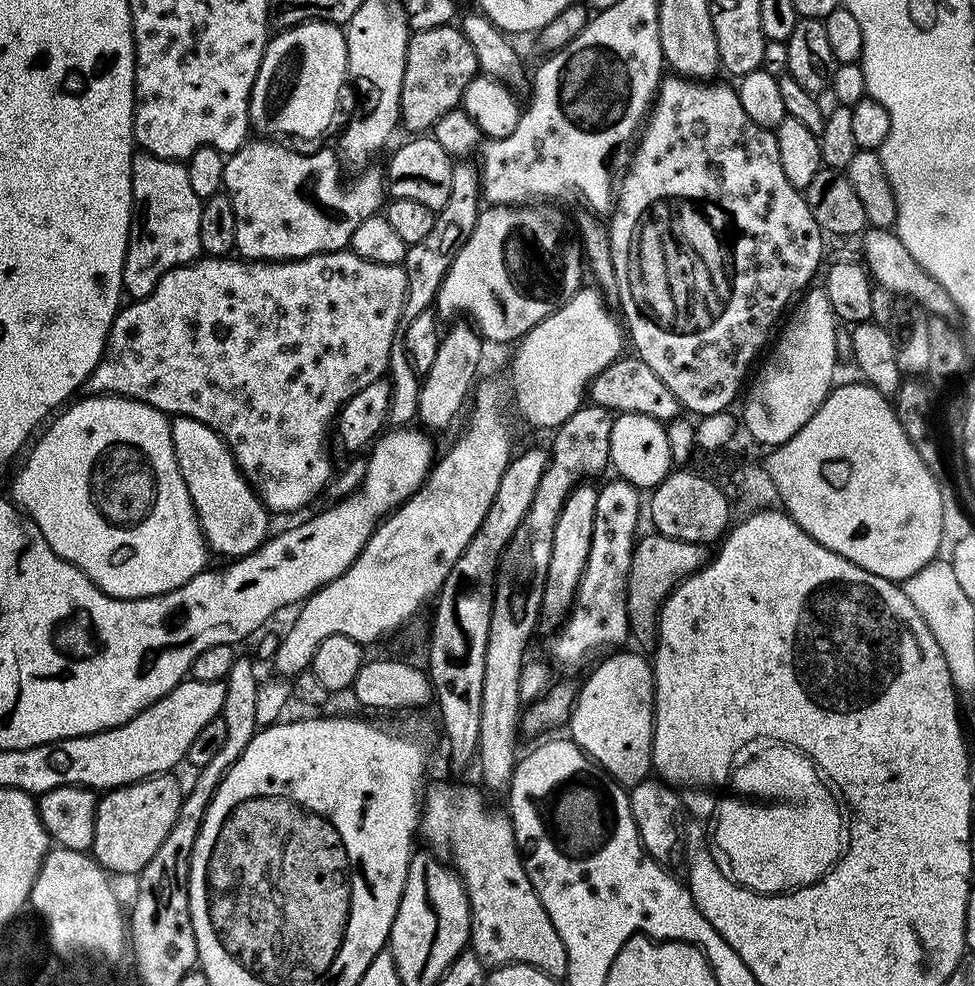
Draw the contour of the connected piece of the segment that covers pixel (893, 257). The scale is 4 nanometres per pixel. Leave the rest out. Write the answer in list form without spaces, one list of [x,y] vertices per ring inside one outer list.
[[[868,226],[864,228],[858,241],[860,241],[861,250],[864,251],[862,264],[877,289],[883,289],[896,298],[909,296],[920,307],[917,309],[929,317],[937,316],[950,321],[957,319],[958,313],[954,298],[950,298],[950,294],[946,294],[946,290],[939,285],[936,278],[930,278],[930,274],[926,274],[926,270],[922,270],[922,266],[918,266],[914,254],[910,254],[910,250],[906,250],[906,246],[902,246],[902,238],[898,238],[892,228]]]

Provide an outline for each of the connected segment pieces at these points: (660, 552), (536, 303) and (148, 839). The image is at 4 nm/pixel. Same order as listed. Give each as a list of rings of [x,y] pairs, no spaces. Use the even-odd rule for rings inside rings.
[[[651,534],[641,535],[632,550],[629,577],[627,578],[627,620],[628,634],[637,649],[656,647],[656,626],[660,623],[660,608],[664,599],[688,576],[693,576],[710,559],[707,544],[692,541],[678,541],[674,538]]]
[[[550,204],[489,205],[481,209],[470,238],[441,282],[434,305],[437,315],[444,319],[460,312],[468,314],[485,341],[514,342],[569,301],[583,285],[584,260],[579,251],[568,252],[562,239],[564,216],[552,207]]]
[[[172,774],[147,776],[133,784],[105,791],[96,802],[96,822],[91,855],[101,868],[112,874],[139,874],[154,858],[178,818],[185,793]]]

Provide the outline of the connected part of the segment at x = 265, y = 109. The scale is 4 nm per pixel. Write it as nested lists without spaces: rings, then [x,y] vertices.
[[[307,20],[305,24],[296,24],[293,28],[286,28],[277,31],[268,41],[268,48],[264,52],[264,57],[258,70],[258,78],[252,87],[252,101],[248,107],[248,119],[251,127],[256,128],[261,137],[264,138],[288,138],[284,136],[297,136],[300,140],[316,140],[332,124],[332,119],[336,116],[336,107],[340,104],[340,91],[345,90],[348,80],[347,68],[347,38],[345,29],[341,25],[331,23],[327,20]]]

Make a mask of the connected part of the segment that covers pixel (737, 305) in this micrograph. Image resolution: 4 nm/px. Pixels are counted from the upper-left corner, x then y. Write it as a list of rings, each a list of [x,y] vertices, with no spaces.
[[[668,74],[661,79],[656,99],[652,102],[652,111],[648,113],[647,121],[635,141],[634,151],[631,153],[632,165],[629,166],[624,181],[621,184],[619,181],[614,207],[610,213],[612,221],[607,221],[606,227],[619,288],[618,303],[620,302],[620,308],[624,311],[622,320],[626,325],[627,339],[636,347],[635,355],[646,362],[646,366],[650,366],[650,370],[654,370],[658,378],[662,378],[662,382],[670,388],[670,394],[680,403],[681,409],[688,411],[689,408],[700,416],[716,418],[721,412],[733,407],[732,399],[741,395],[749,379],[750,369],[765,351],[782,317],[793,307],[797,297],[813,283],[812,278],[824,252],[826,236],[811,214],[805,193],[793,186],[786,176],[786,170],[782,168],[775,131],[758,126],[751,120],[746,110],[742,110],[739,91],[733,85],[731,88],[728,84],[712,83],[714,82],[701,82],[699,79],[689,79],[677,74]]]

